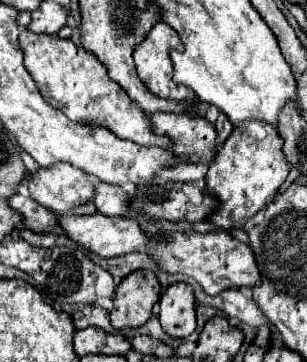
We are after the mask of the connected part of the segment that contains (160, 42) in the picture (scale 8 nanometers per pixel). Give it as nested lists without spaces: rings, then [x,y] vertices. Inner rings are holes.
[[[156,23],[152,27],[152,31],[146,35],[146,39],[142,39],[142,43],[138,43],[138,47],[134,49],[134,63],[136,63],[136,69],[138,69],[138,77],[144,81],[144,85],[158,97],[164,97],[164,99],[174,99],[174,101],[192,101],[196,105],[196,111],[200,117],[204,117],[208,105],[206,103],[200,103],[194,95],[194,91],[190,91],[188,87],[182,87],[178,83],[172,81],[172,61],[170,61],[170,49],[182,49],[182,43],[178,39],[178,33],[166,25],[166,23]]]

